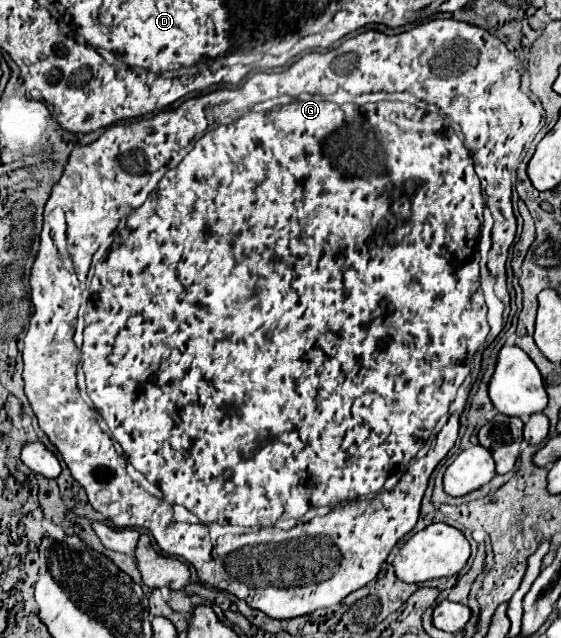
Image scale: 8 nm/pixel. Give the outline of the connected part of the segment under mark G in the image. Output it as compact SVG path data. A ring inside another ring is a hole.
M440 18L440 20L430 20L430 22L426 22L426 24L420 24L420 26L416 26L416 28L412 28L412 30L406 30L406 32L402 32L402 34L396 34L396 36L386 36L386 34L382 34L382 32L374 32L374 30L366 30L366 32L362 32L362 33L355 33L355 34L352 34L352 35L351 35L351 34L350 34L350 35L348 35L348 36L345 36L345 37L343 37L343 38L341 38L341 39L340 39L340 40L339 40L339 41L338 41L338 42L334 42L334 44L332 44L332 46L330 46L330 48L312 48L312 46L316 46L316 44L320 44L320 42L322 42L322 36L324 36L324 32L326 32L326 30L322 30L322 32L318 32L318 34L314 34L314 36L306 36L306 38L304 38L304 40L302 40L302 46L294 46L294 48L292 48L292 50L290 50L290 52L288 52L288 62L286 62L286 60L284 60L284 62L272 62L272 64L270 64L270 66L268 66L268 62L266 62L266 58L264 58L264 60L262 60L262 58L256 58L256 54L252 54L252 56L246 56L246 54L244 54L244 56L242 56L242 54L236 54L236 56L232 56L232 58L230 58L230 64L256 64L256 68L254 68L254 70L250 70L250 72L248 72L248 74L246 74L246 76L244 76L244 78L242 78L242 80L240 80L240 82L238 82L238 84L216 84L216 90L214 90L214 91L211 91L211 92L208 92L208 93L205 93L205 92L204 92L204 93L202 93L202 94L200 94L200 95L198 95L198 96L196 96L196 97L194 97L194 98L190 98L190 100L186 100L186 102L184 102L184 104L180 104L180 106L178 106L178 110L164 110L164 112L160 112L160 114L156 114L156 116L152 116L152 118L144 118L144 120L138 120L138 122L132 122L132 124L118 124L118 126L112 126L112 128L108 128L108 130L106 130L106 132L104 132L104 134L102 134L102 136L100 136L100 138L98 138L98 140L96 140L96 142L92 142L92 144L88 144L88 146L86 146L86 148L82 148L82 154L78 154L78 156L76 156L76 150L74 150L74 154L72 154L72 156L70 156L70 162L68 162L68 166L66 166L66 172L64 172L64 176L62 176L62 180L60 180L60 182L58 182L58 184L56 184L56 186L54 186L54 194L52 194L52 196L54 196L54 200L50 200L50 202L52 202L52 204L54 204L54 206L48 206L48 208L46 208L46 212L52 212L52 210L54 210L54 208L58 208L58 206L60 206L60 208L62 208L62 210L64 210L64 212L66 212L66 222L68 222L68 246L70 246L70 256L72 256L72 261L73 261L73 263L74 263L74 267L75 267L75 270L74 270L74 272L73 272L73 273L72 273L72 272L68 272L68 270L66 270L66 268L64 268L64 266L62 266L62 260L60 260L60 256L58 256L58 250L56 250L56 246L54 246L54 240L52 240L52 232L50 232L50 226L48 226L48 222L44 222L44 230L42 230L42 242L40 242L40 252L38 252L38 256L36 256L36 260L34 260L34 266L32 266L32 274L30 274L30 286L32 286L32 292L30 292L30 296L32 296L32 306L34 306L34 314L32 314L32 320L30 320L30 328L28 328L28 334L26 334L26 338L24 338L24 372L22 372L22 378L24 378L24 388L26 388L26 396L28 396L28 400L30 400L30 406L32 406L32 410L34 410L34 414L36 414L36 418L38 418L38 424L40 424L40 428L42 428L42 430L44 430L44 432L46 432L46 436L48 436L48 440L50 440L50 442L52 442L52 444L54 444L54 446L56 446L56 450L58 450L58 452L60 452L60 454L62 454L62 458L64 458L64 462L66 462L66 466L68 466L68 468L70 468L70 474L72 474L72 476L74 476L74 480L76 480L76 482L78 482L78 484L80 484L80 486L82 486L82 488L84 488L84 490L86 490L86 494L88 494L88 500L90 500L90 504L92 504L92 508L94 508L94 510L98 510L98 512L100 512L100 514L102 514L102 516L104 516L104 518L106 518L106 520L112 520L112 522L114 522L114 526L120 526L120 528L146 528L146 530L148 530L148 532L152 532L152 536L154 536L154 540L156 540L156 544L158 544L158 546L160 546L160 548L162 548L162 552L166 552L166 554L170 554L170 556L178 556L178 558L184 558L184 560L188 560L188 562L190 562L190 564L192 564L192 566L194 566L194 568L196 568L196 572L198 572L198 578L200 578L200 580L202 580L202 582L204 582L204 584L212 584L212 586L216 586L216 588L220 588L220 590L228 590L228 592L230 592L230 594L234 594L234 596L236 596L236 598L240 598L240 600L246 600L246 602L248 602L248 606L250 606L250 608L254 608L254 610L260 610L260 612L264 612L264 614L268 614L268 616L270 616L270 618L278 618L278 620L284 620L284 618L296 618L296 616L304 616L304 614L310 614L310 612L314 612L314 610L318 610L318 608L328 608L328 606L334 606L334 604L340 604L340 602L342 602L342 598L346 598L346 596L348 596L348 594L350 594L350 592L354 592L354 590L358 590L358 588L362 588L362 586L366 586L366 584L368 584L368 582L372 582L372 580L374 580L374 578L376 578L376 574L378 574L378 570L380 570L380 564L382 564L382 562L384 562L384 560L386 560L386 556L388 556L388 554L390 554L390 550L392 550L392 548L394 548L394 546L396 546L396 544L398 544L398 540L400 540L400 538L404 538L404 536L406 536L406 534L408 534L408 532L410 532L410 530L412 530L412 528L414 528L414 524L416 524L416 520L418 520L418 512L420 512L420 502L422 502L422 496L424 496L424 490L426 490L426 486L428 486L428 478L430 478L430 474L432 474L432 472L434 472L434 468L436 468L436 466L438 466L438 462L440 462L440 460L442 460L442 458L444 458L444 456L446 456L446 454L448 454L448 450L450 450L450 448L452 448L452 446L454 446L454 442L456 442L456 438L458 438L458 426L460 426L460 424L458 424L458 420L460 420L460 414L462 414L462 410L464 410L464 408L465 408L465 405L466 405L466 403L467 403L467 399L468 399L468 397L469 397L469 394L470 394L470 390L471 390L471 388L472 388L472 385L473 385L473 384L467 384L467 379L466 379L466 380L465 380L465 382L464 382L464 378L466 378L466 376L468 376L468 374L470 374L470 358L472 358L472 356L474 356L474 352L476 352L476 353L477 353L477 352L478 352L478 350L480 350L480 347L479 347L479 349L478 349L478 346L480 346L480 344L484 344L484 340L488 340L488 330L490 330L490 326L488 326L488 322L486 322L486 304L484 304L484 297L485 297L485 302L486 302L486 300L488 300L488 296L494 296L494 298L497 298L497 297L498 297L498 298L499 298L499 299L500 299L500 300L501 300L501 301L502 301L502 302L503 302L503 303L504 303L504 305L505 305L505 306L506 306L506 307L509 307L509 308L508 308L508 310L509 310L509 309L510 309L510 295L509 295L509 291L508 291L508 288L507 288L507 276L506 276L506 260L508 260L508 248L510 248L510 244L512 244L512 242L514 242L514 236L516 236L516 218L514 218L514 214L512 214L512 202L510 202L510 198L512 198L512 184L514 184L514 182L516 182L516 164L518 164L518 162L520 162L520 158L522 158L522 152L524 152L524 146L526 146L526 142L528 142L528 140L532 140L532 138L534 138L534 134L536 134L536 132L538 132L538 126L540 126L540 112L538 112L538 108L536 108L536 106L534 106L534 102L532 102L532 100L530 100L530 98L528 98L528 96L526 96L526 94L524 94L524 92L520 92L520 74L518 74L518 70L516 70L516 58L514 58L514 54L512 54L512 52L510 52L510 50L508 50L508 48L506 48L506 46L504 46L504 44L502 44L502 42L500 42L500 40L498 40L498 38L496 38L496 36L492 36L492 34L490 34L490 32L488 32L488 30L484 30L484 28L478 28L478 26L470 26L470 24L466 24L466 22L458 22L458 20L442 20L442 18ZM196 134L204 134L204 136L202 136L202 138L200 138L200 140L198 140L198 142L196 142L196 144L194 144L194 148L192 148L192 152L188 152L188 154L186 154L186 156L184 156L184 160L180 160L180 164L178 164L178 166L176 166L176 168L170 168L170 170L168 170L168 169L167 169L167 166L168 166L168 162L170 162L170 160L172 160L172 158L174 158L174 156L176 156L176 154L178 154L178 152L180 152L180 150L182 150L182 148L186 148L186 146L190 146L190 142L192 142L192 140L194 140L194 136L196 136ZM126 216L128 216L128 220L126 220L126 228L124 228L124 230L120 230L120 232L118 232L118 234L116 234L116 238L114 238L114 242L113 242L113 241L107 241L107 242L108 242L108 243L104 243L104 244L102 244L102 242L104 242L104 238L108 238L108 236L110 236L110 234L112 234L112 232L114 232L114 230L116 230L116 228L118 228L118 224L120 224L120 220L122 220L122 218L126 218ZM86 298L87 298L87 299L88 299L88 308L86 308L86 314L84 314L84 320L86 320L86 328L84 328L84 346L82 346L82 369L83 369L83 372L84 372L84 375L85 375L85 378L77 378L77 384L76 384L76 368L78 368L78 364L80 364L80 350L78 350L78 348L76 348L76 346L74 346L74 340L72 340L72 336L74 336L74 330L76 330L76 316L78 316L78 310L80 310L80 304L82 304L82 300L86 300ZM450 404L452 404L452 405L453 405L453 406L455 406L455 407L458 407L458 408L456 408L456 410L454 410L454 412L452 412L452 416L450 416L450 420L448 420L448 422L446 422L446 426L444 426L444 428L442 428L442 430L440 430L440 432L438 432L438 434L436 434L436 438L434 438L434 446L432 446L432 448L430 448L430 452L428 452L428 454L426 454L426 456L424 456L424 458L420 458L420 460L418 460L418 462L416 462L416 464L410 464L410 468L408 468L408 470L406 470L406 474L404 474L404 476L402 476L402 478L400 478L400 482L398 482L398 484L396 484L396 488L394 488L394 490L390 490L390 491L386 491L386 490L384 490L384 491L383 491L383 490L382 490L382 489L383 489L383 486L384 486L384 483L385 483L385 482L386 482L386 478L388 478L388 476L390 476L390 474L394 474L394 472L396 472L396 470L398 470L398 468L402 468L402 466L406 466L406 464L408 464L408 462L410 462L410 460L412 460L412 458L414 458L414 456L416 456L416 454L418 454L418 450L420 450L420 448L422 448L422 446L424 446L424 442L426 442L426 440L428 440L428 438L430 438L430 434L432 434L432 430L434 430L434 426L436 426L436 422L438 422L438 420L440 420L440 416L442 416L442 414L446 414L446 412L448 412L448 408L450 408ZM112 441L113 441L113 444L114 444L114 445L116 445L116 444L115 444L115 443L114 443L114 441L116 441L116 442L117 442L117 443L120 443L120 446L122 446L122 450L124 450L124 456L123 456L123 457L124 457L124 458L122 458L122 456L121 456L121 449L119 449L119 450L118 450L118 451L117 451L117 450L116 450L116 448L115 448L115 447L114 447L114 446L112 446ZM210 522L218 522L218 524L221 524L221 525L228 525L228 524L232 524L232 525L234 525L234 526L235 526L235 534L224 534L224 536L218 536L218 538L216 538L216 540L212 540L212 536L210 536L210 528L208 528L208 524L210 524Z

